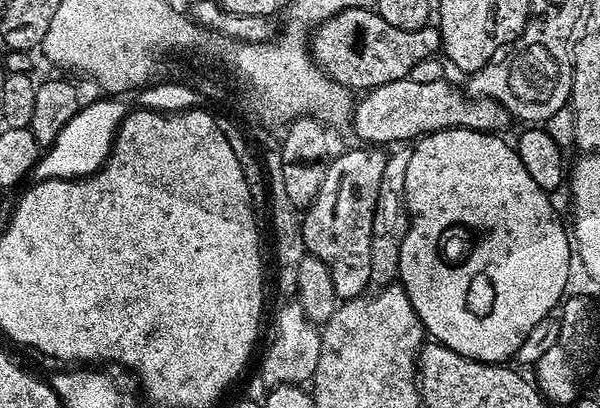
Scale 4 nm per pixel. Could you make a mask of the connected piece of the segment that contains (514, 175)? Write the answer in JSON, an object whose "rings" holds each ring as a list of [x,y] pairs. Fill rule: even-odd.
{"rings":[[[450,127],[447,131],[426,133],[414,142],[414,153],[406,171],[406,208],[409,210],[409,228],[403,237],[399,253],[399,282],[404,287],[415,313],[421,319],[421,326],[430,340],[443,344],[447,349],[455,349],[463,357],[471,357],[484,363],[500,363],[512,360],[517,354],[527,333],[538,321],[558,310],[557,302],[565,295],[569,283],[569,251],[571,255],[571,235],[561,224],[559,216],[553,212],[550,192],[539,189],[535,180],[523,169],[516,150],[501,140],[502,136],[488,131],[472,131],[466,127]]]}

